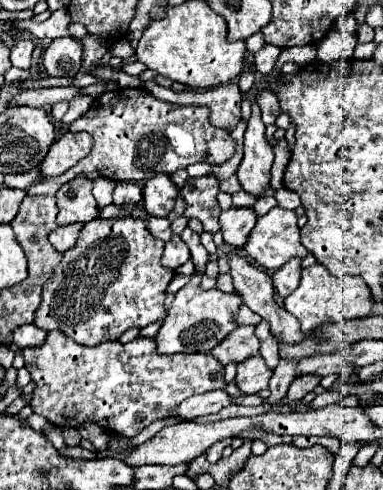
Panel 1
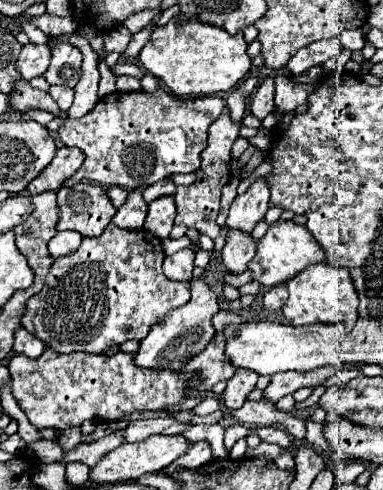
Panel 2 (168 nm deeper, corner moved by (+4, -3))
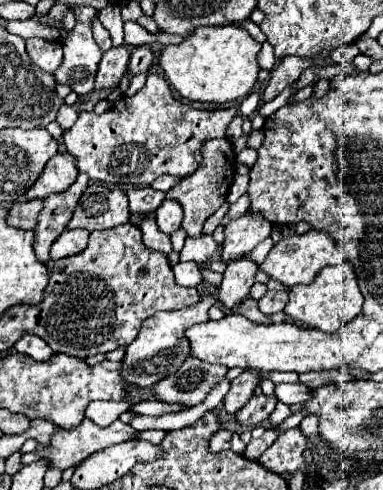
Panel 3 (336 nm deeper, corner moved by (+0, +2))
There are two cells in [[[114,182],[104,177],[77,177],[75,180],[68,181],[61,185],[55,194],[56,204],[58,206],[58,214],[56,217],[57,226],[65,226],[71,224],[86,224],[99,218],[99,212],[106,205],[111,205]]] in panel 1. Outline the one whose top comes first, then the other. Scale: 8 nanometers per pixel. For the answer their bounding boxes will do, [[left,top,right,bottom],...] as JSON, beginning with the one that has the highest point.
[[55,177,100,226],[92,177,114,209]]

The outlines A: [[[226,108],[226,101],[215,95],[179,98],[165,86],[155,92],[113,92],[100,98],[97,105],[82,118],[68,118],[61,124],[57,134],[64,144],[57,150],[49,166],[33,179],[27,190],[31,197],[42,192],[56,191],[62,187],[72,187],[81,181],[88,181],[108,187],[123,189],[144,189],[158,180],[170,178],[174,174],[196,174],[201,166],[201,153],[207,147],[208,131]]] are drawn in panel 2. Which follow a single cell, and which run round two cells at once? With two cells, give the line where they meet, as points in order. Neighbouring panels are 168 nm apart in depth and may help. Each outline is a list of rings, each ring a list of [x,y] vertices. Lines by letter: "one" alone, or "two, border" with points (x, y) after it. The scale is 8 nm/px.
A: two, border (64, 145), (75, 146), (82, 153), (84, 159), (81, 165), (62, 184), (63, 186)

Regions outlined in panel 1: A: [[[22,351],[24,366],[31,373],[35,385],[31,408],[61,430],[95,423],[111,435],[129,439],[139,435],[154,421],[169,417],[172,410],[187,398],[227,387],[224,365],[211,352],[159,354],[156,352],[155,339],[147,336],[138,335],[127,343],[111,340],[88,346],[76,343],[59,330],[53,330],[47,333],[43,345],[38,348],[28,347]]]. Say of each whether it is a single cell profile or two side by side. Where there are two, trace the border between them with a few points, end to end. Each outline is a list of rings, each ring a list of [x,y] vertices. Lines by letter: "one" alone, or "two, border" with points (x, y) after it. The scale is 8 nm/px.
A: one

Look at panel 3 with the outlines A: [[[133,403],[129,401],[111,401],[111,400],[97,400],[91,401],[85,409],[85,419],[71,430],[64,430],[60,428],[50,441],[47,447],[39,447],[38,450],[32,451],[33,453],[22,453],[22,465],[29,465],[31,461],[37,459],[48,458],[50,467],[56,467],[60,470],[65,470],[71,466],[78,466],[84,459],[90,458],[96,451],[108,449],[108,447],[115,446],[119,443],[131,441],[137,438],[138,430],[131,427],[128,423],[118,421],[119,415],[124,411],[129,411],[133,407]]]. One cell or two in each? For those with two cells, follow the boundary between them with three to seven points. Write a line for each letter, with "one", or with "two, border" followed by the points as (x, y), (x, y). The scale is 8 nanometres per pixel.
A: two, border (86, 418), (89, 418), (99, 426), (106, 426), (117, 420)

